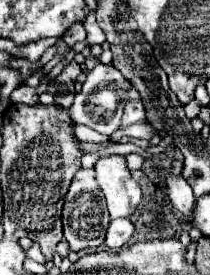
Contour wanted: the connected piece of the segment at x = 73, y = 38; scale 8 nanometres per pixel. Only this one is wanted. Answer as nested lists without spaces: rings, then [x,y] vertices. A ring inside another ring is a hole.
[[[73,23],[73,25],[69,27],[69,31],[63,35],[63,41],[65,41],[69,47],[73,47],[75,43],[85,41],[85,39],[87,39],[87,31],[85,31],[85,27],[83,27],[81,23]]]

